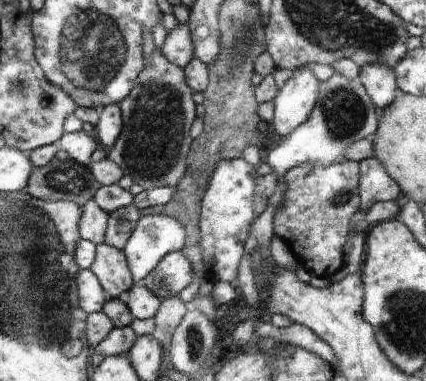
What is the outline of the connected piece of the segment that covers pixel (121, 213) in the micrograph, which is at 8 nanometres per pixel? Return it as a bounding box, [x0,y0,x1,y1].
[106,203,144,250]

